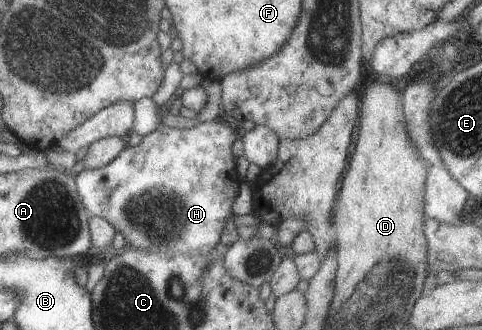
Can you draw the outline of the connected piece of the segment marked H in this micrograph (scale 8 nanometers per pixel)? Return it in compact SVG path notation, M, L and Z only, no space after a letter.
M212 121L199 123L191 129L179 129L161 125L153 133L146 135L140 145L136 147L128 146L127 149L109 165L99 169L84 169L77 176L77 187L83 205L88 209L91 216L99 216L106 219L119 233L122 233L129 242L129 247L146 249L148 252L164 253L166 255L182 254L208 254L216 245L220 243L226 217L236 215L236 202L240 191L244 189L244 172L239 169L237 159L232 155L232 145L238 140L238 135L230 123L224 121Z

